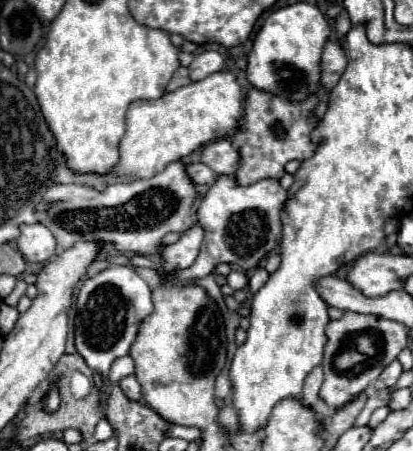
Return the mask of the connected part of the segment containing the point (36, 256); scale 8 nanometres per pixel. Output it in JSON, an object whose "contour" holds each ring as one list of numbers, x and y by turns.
{"contour":[[22,224,16,244,26,262,48,262,56,254,56,238,44,224]]}

